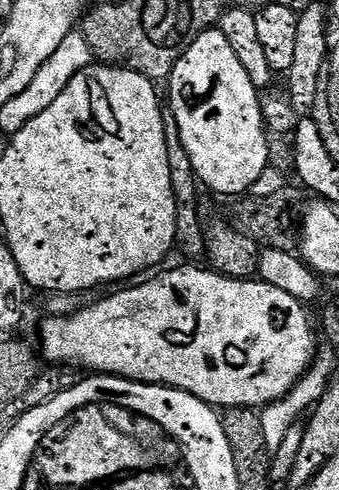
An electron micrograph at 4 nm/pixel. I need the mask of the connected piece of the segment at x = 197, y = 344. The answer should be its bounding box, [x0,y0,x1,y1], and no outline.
[41,266,316,410]

